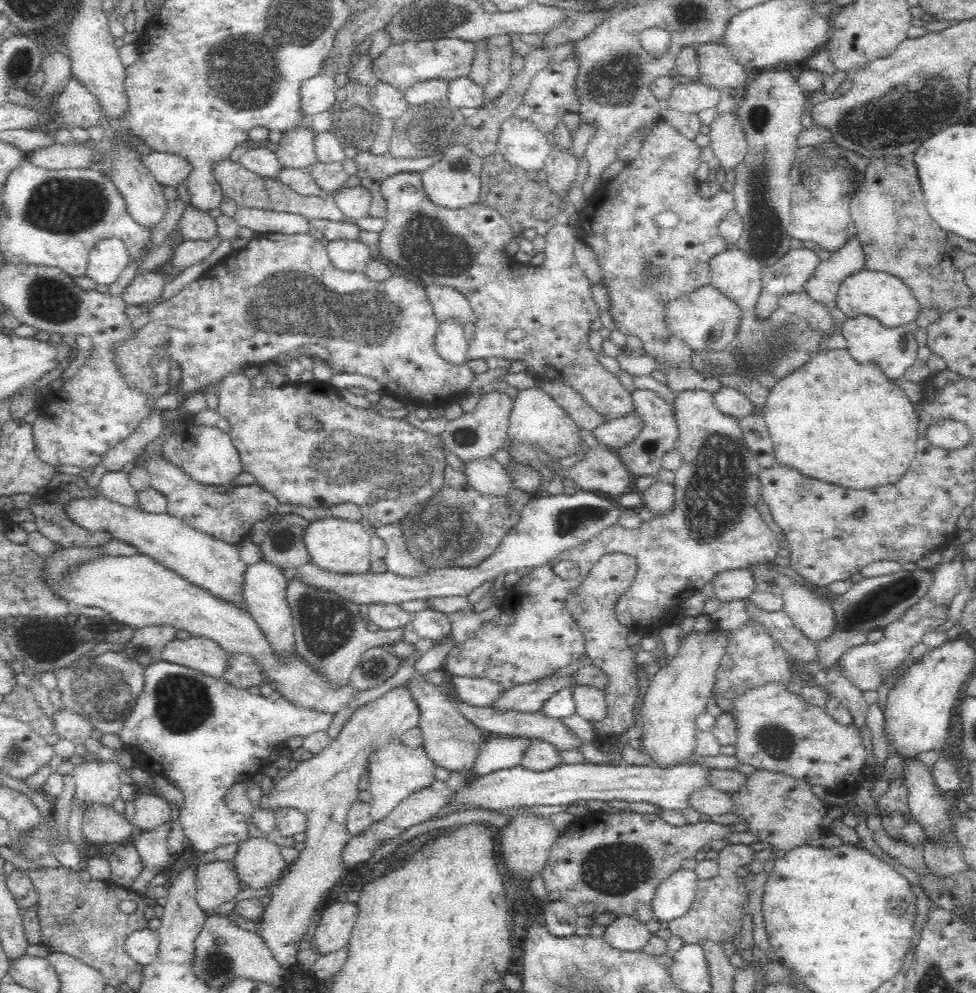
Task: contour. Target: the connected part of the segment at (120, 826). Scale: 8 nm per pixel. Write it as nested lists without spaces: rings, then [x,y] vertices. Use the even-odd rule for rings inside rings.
[[[90,802],[83,808],[82,836],[90,845],[93,843],[114,846],[130,838],[137,830],[133,822],[129,822],[124,815],[117,812],[112,803]]]

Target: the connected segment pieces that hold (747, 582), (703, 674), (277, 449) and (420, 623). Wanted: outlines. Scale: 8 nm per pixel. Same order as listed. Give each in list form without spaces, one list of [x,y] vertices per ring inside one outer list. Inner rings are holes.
[[[750,568],[727,571],[712,580],[714,594],[723,603],[740,598],[749,598],[757,590],[756,579]]]
[[[716,623],[704,632],[687,632],[677,647],[672,660],[660,665],[650,680],[643,698],[643,734],[640,737],[644,750],[654,754],[662,767],[676,764],[694,750],[696,720],[706,712],[717,682],[717,670],[727,653],[731,634],[735,630],[724,630]]]
[[[236,373],[216,383],[216,398],[219,400],[219,418],[230,423],[229,438],[240,453],[244,471],[260,479],[260,485],[270,490],[279,503],[316,507],[352,501],[360,506],[363,517],[374,527],[400,521],[416,504],[430,499],[442,489],[446,463],[437,438],[418,430],[406,420],[350,405],[341,391],[329,382],[314,380],[255,389],[248,377]],[[300,415],[320,418],[322,430],[303,432],[296,425]]]
[[[434,608],[410,612],[410,628],[422,638],[442,640],[451,634],[449,615]]]

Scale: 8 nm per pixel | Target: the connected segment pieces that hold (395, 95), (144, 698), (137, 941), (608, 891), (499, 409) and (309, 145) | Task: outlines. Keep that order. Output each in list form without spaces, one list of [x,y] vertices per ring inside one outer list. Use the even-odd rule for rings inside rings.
[[[382,81],[370,89],[369,102],[375,107],[378,117],[392,120],[400,118],[410,108],[406,92]]]
[[[159,661],[152,663],[145,667],[145,687],[143,693],[136,701],[134,710],[132,710],[130,717],[124,722],[124,725],[120,730],[116,730],[114,734],[120,738],[123,749],[126,749],[134,758],[135,764],[144,769],[147,773],[159,774],[165,778],[176,782],[175,787],[182,792],[184,802],[182,802],[182,808],[179,810],[179,822],[182,825],[185,837],[188,838],[188,842],[192,845],[194,850],[198,852],[210,852],[219,846],[230,843],[243,843],[248,836],[248,823],[244,820],[242,814],[234,812],[225,801],[225,794],[238,783],[248,782],[254,774],[262,770],[268,760],[277,755],[281,748],[284,747],[284,742],[287,737],[293,735],[301,735],[302,737],[316,732],[316,730],[327,730],[332,723],[332,712],[328,712],[325,708],[318,708],[317,706],[304,706],[297,702],[288,700],[285,694],[282,694],[279,690],[276,690],[273,695],[262,696],[252,695],[248,691],[239,691],[236,688],[230,687],[226,681],[222,680],[222,677],[214,678],[208,676],[203,672],[194,670],[193,668],[186,668],[180,666],[180,664],[172,664],[166,661]]]
[[[147,926],[134,932],[125,941],[124,951],[137,964],[150,965],[158,956],[159,940],[159,930],[150,930]]]
[[[629,809],[615,815],[604,811],[589,812],[583,818],[575,820],[555,840],[541,876],[549,900],[569,904],[581,922],[597,913],[608,911],[616,917],[632,914],[647,923],[651,918],[654,919],[651,904],[658,885],[673,872],[680,870],[683,860],[694,857],[702,846],[720,839],[722,834],[732,830],[729,826],[719,825],[714,821],[686,823],[685,826],[675,827],[659,818],[658,814],[641,814]]]
[[[500,390],[486,392],[480,397],[473,412],[464,413],[460,418],[450,419],[440,435],[445,446],[462,461],[481,457],[492,458],[494,452],[501,449],[508,438],[509,416],[513,409],[514,398],[508,392]]]
[[[303,120],[300,124],[285,130],[283,139],[277,150],[279,161],[290,168],[310,167],[318,162],[315,138],[317,132],[310,121]]]

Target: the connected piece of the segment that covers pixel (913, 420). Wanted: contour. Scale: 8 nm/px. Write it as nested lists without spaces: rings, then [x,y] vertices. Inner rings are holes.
[[[847,348],[826,349],[819,355],[816,355],[807,365],[780,380],[773,389],[769,390],[767,395],[764,417],[772,443],[774,444],[775,462],[792,465],[792,467],[800,469],[802,473],[816,477],[816,479],[855,486],[856,488],[868,488],[868,486],[897,482],[910,469],[911,463],[915,458],[919,436],[919,415],[914,410],[912,398],[904,393],[904,390],[896,384],[895,380],[896,378],[888,378],[886,376],[883,366],[879,362],[875,360],[860,362],[851,355]]]

